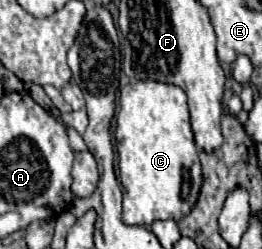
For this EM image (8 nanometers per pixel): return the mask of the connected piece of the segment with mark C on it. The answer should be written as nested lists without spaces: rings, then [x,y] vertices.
[[[143,79],[123,85],[115,141],[125,223],[149,227],[157,219],[179,221],[191,211],[201,189],[201,163],[189,123],[187,95],[181,87]]]

